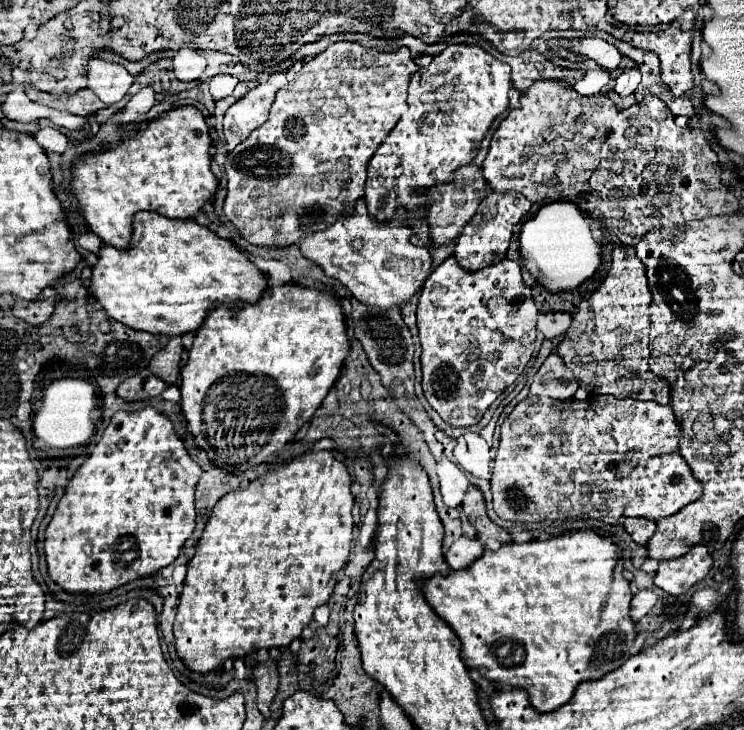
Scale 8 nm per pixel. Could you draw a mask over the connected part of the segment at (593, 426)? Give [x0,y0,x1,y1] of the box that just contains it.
[491,395,683,525]

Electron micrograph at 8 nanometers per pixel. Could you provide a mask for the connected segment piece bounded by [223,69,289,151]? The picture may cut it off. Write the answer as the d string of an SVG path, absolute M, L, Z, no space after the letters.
M289 69L271 73L267 83L249 89L237 103L233 103L223 119L223 133L227 149L233 151L237 143L249 137L253 129L263 125L269 115L269 107L275 99L275 93L289 83Z

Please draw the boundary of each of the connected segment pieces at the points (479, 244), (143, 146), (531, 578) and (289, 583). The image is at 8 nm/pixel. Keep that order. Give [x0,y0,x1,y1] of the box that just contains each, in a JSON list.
[[453,191,531,271],[71,105,217,249],[419,531,637,711],[173,451,355,673]]

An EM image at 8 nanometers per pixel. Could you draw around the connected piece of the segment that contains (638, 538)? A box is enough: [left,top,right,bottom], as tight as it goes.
[623,517,655,545]

